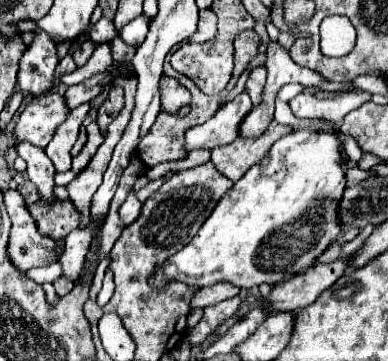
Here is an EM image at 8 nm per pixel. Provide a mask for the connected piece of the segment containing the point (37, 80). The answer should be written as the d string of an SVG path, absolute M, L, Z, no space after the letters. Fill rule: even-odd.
M36 32L32 46L24 52L20 60L18 84L26 94L42 94L54 88L54 70L58 64L56 46L46 38L46 34Z

